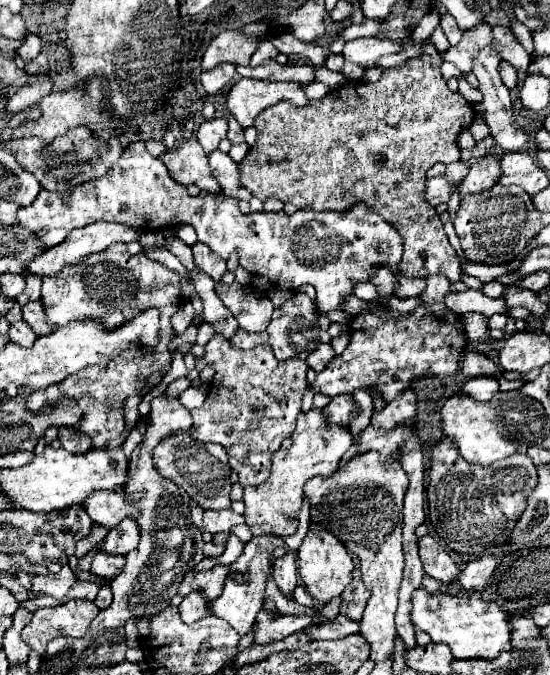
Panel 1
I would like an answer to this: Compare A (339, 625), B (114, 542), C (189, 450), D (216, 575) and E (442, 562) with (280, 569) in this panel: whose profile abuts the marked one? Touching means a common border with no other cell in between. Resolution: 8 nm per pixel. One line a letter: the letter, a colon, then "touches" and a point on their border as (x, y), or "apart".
A: apart
B: apart
C: apart
D: apart
E: apart

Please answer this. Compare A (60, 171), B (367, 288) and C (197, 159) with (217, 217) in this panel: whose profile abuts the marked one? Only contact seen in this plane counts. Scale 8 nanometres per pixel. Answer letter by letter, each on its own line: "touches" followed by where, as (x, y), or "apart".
A: touches (90, 180)
B: touches (358, 282)
C: touches (170, 174)

